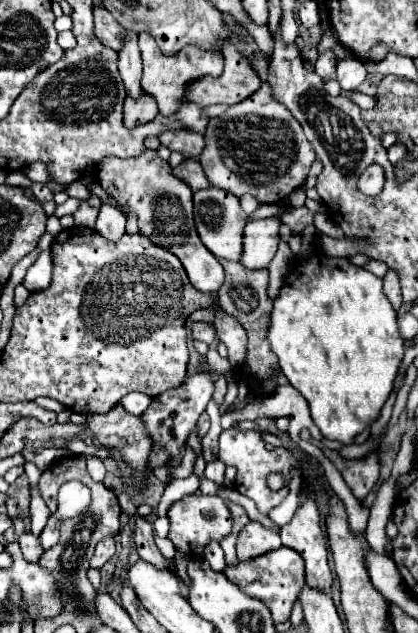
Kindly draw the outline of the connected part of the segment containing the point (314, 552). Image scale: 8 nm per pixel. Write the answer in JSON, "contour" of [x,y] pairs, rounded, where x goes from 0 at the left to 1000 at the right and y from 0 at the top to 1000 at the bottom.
{"contour":[[[727,790],[703,818],[670,834],[675,859],[708,869],[732,888],[732,923],[746,929],[789,929],[794,904],[780,885],[780,850],[766,834],[766,812],[751,790]]]}

